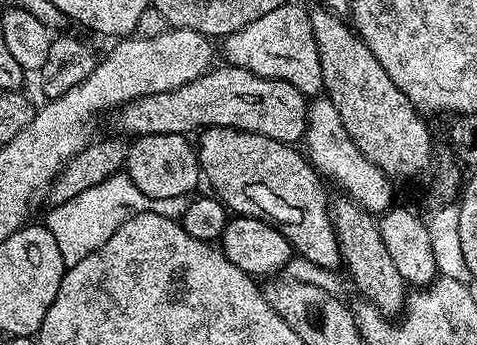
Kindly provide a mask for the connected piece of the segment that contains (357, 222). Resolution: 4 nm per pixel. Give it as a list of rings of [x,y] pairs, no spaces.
[[[342,198],[342,199],[343,200],[332,199],[330,201],[329,207],[331,210],[331,222],[332,224],[335,225],[335,234],[339,238],[339,251],[341,253],[341,260],[342,260],[342,263],[345,265],[345,268],[347,264],[348,273],[346,272],[346,275],[349,277],[349,280],[350,280],[349,275],[351,275],[351,280],[353,283],[355,283],[356,290],[359,291],[361,295],[363,295],[362,299],[366,301],[366,303],[369,303],[372,306],[374,306],[376,310],[378,310],[379,312],[382,312],[383,315],[388,318],[398,317],[400,313],[402,313],[403,311],[403,305],[406,304],[407,302],[407,298],[409,295],[409,285],[407,281],[401,278],[401,270],[397,270],[397,265],[393,262],[393,258],[389,254],[388,248],[385,247],[385,238],[381,238],[381,230],[379,229],[376,217],[372,215],[372,213],[366,212],[366,210],[364,210],[364,208],[360,204],[356,204],[354,200],[350,198]]]

